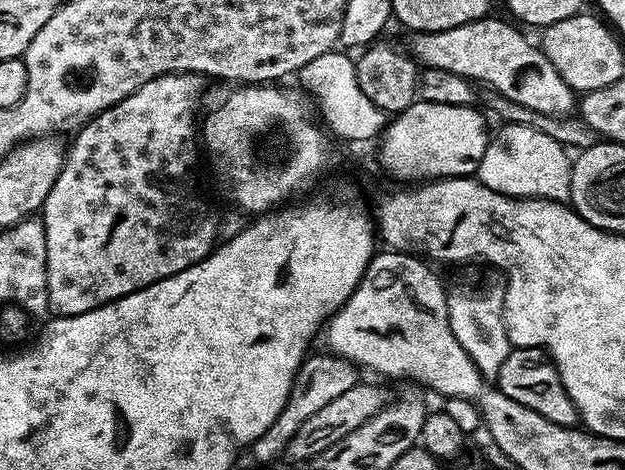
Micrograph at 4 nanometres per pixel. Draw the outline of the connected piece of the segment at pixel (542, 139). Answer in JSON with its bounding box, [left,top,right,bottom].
[477,124,573,201]

